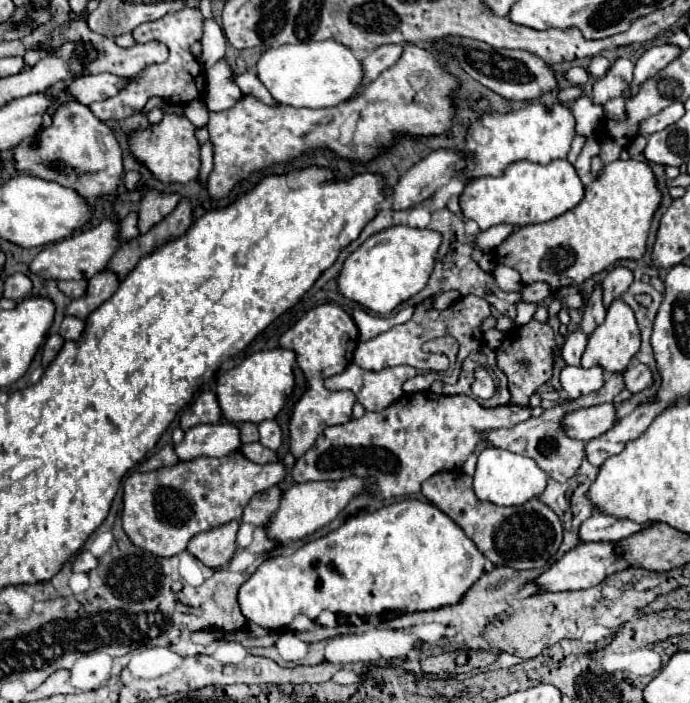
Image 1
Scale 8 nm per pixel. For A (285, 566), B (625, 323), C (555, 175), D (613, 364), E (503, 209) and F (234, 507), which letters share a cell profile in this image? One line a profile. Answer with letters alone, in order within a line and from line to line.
A
B D
C E
F

